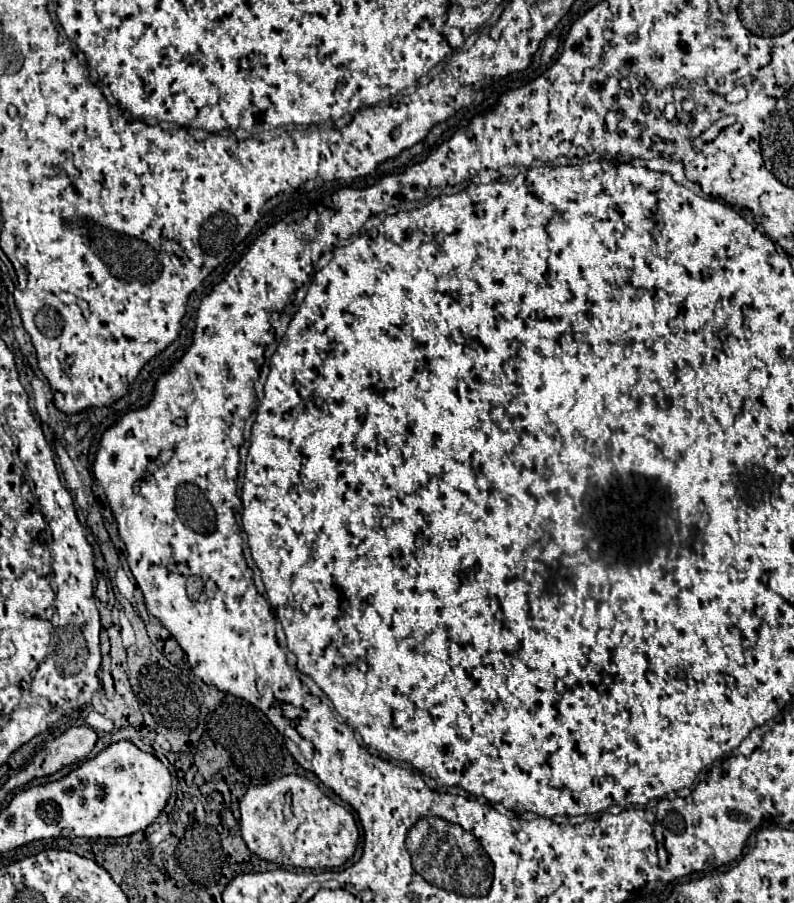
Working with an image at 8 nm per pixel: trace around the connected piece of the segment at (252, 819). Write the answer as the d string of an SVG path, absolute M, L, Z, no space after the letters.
M284 775L264 785L254 785L240 801L240 827L242 837L252 853L260 859L304 869L336 869L342 867L356 851L358 827L350 811L326 797L316 783L302 775Z

